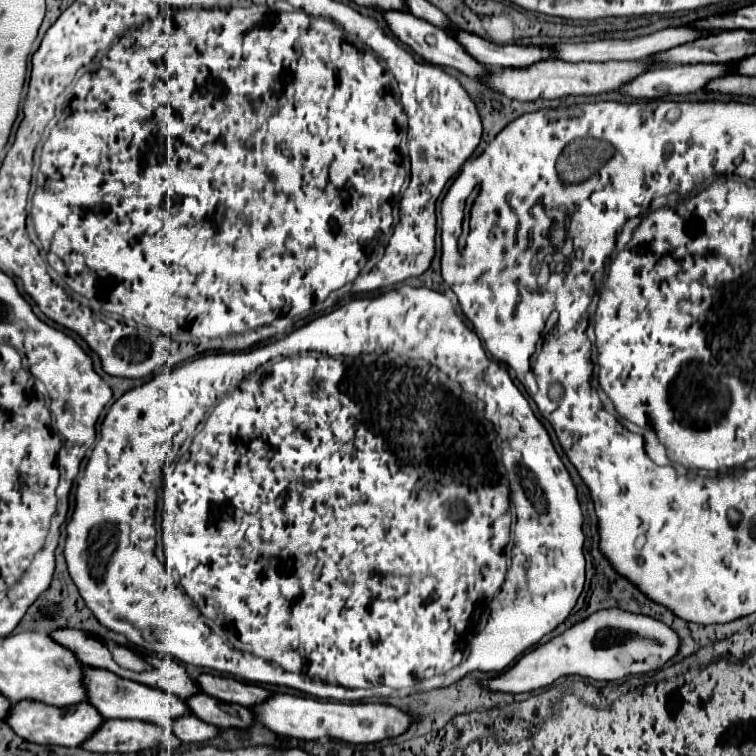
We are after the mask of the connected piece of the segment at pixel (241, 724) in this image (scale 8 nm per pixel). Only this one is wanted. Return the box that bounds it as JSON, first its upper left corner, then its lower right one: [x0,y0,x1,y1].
[186,694,256,728]

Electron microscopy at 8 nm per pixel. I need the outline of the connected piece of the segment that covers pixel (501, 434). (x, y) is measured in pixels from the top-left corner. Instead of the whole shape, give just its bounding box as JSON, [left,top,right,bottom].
[64,286,584,702]

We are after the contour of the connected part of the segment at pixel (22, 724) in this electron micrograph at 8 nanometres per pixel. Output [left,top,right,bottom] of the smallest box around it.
[6,702,104,746]

